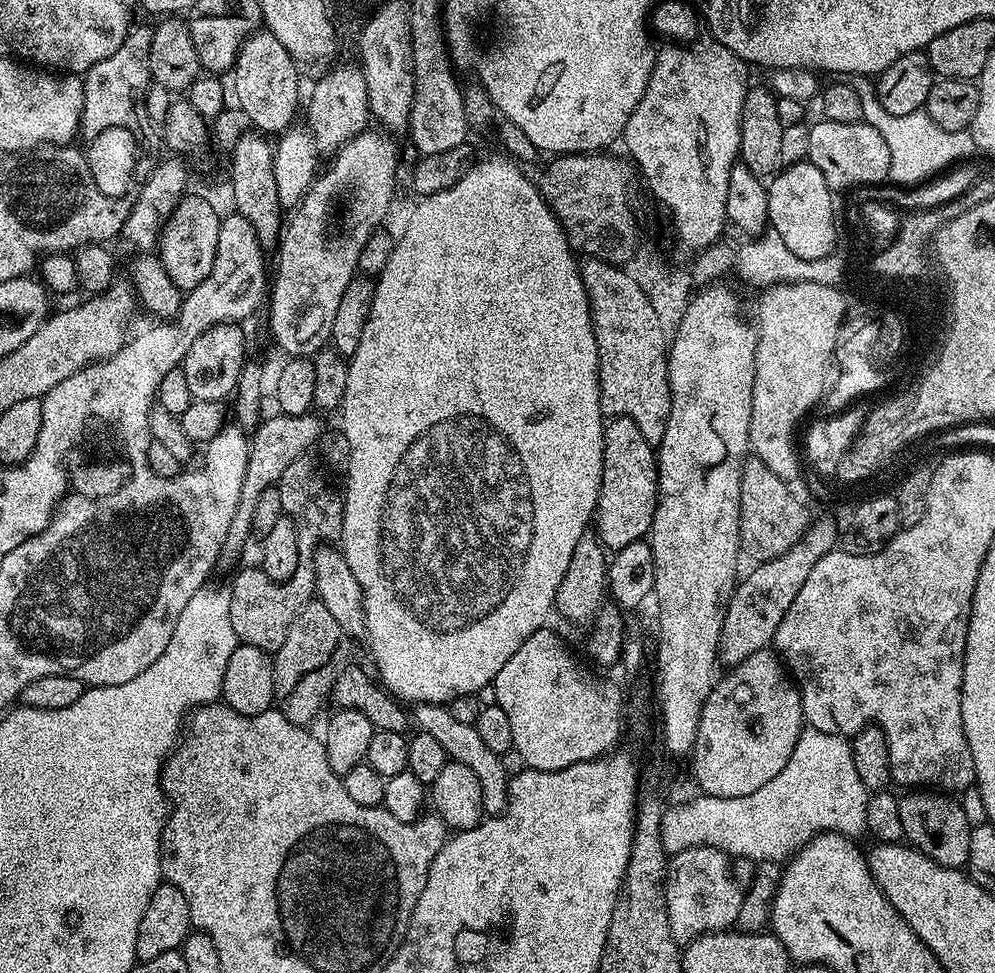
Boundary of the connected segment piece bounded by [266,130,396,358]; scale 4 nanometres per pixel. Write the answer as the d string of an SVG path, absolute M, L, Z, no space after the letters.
M365 130L359 132L352 140L346 141L341 148L331 157L332 165L328 169L321 171L313 180L308 188L308 193L304 195L304 199L291 213L292 221L287 221L286 227L282 232L282 239L278 244L278 253L280 257L276 260L276 281L270 284L270 299L267 301L268 306L268 328L272 331L272 336L276 339L276 344L282 351L288 352L292 358L308 358L320 351L332 339L332 327L334 326L334 314L338 314L338 302L342 302L342 294L346 294L346 286L350 286L350 282L357 275L359 266L359 255L362 254L363 247L371 238L373 232L381 227L380 224L388 216L388 207L392 204L392 187L396 184L396 144L391 135L384 130Z

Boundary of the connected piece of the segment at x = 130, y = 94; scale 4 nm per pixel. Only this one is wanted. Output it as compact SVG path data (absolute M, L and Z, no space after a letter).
M136 34L129 35L127 41L110 58L102 58L89 72L83 73L84 99L88 101L88 113L82 121L83 131L99 133L104 128L138 128L149 127L150 121L146 114L146 94L150 87L147 71L128 72L128 51L136 52L142 48L142 40Z

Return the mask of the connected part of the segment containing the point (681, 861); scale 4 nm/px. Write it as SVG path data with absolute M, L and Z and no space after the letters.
M694 846L675 853L668 861L668 876L664 879L664 893L666 894L666 908L670 930L677 942L695 940L697 936L705 936L707 932L722 932L731 929L738 918L738 910L742 910L744 893L741 885L736 885L732 877L728 853L721 848L710 846Z

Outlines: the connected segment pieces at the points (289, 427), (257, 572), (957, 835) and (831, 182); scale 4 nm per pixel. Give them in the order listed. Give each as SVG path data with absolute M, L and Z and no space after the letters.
M275 415L269 420L268 417L261 419L251 433L246 474L242 474L242 494L238 498L238 510L234 510L234 518L230 518L230 530L226 530L224 539L222 552L225 557L238 555L243 550L244 543L250 540L254 522L254 505L257 504L262 490L275 486L280 481L282 470L286 470L286 466L290 466L290 462L294 462L294 458L305 455L309 451L308 447L320 436L319 418L321 419L321 417L319 415Z
M304 566L288 580L272 580L263 568L244 568L230 581L230 626L239 643L258 646L274 654L286 642L286 630L296 613L313 599L316 590L311 567Z
M916 790L913 796L900 800L902 826L907 843L926 854L934 862L947 868L963 869L970 854L970 834L973 825L968 823L963 803L936 790Z
M823 118L817 120L817 124L813 123L810 127L807 161L822 170L822 178L826 178L829 188L860 188L863 184L880 184L889 179L890 149L874 126L863 122L847 124Z

